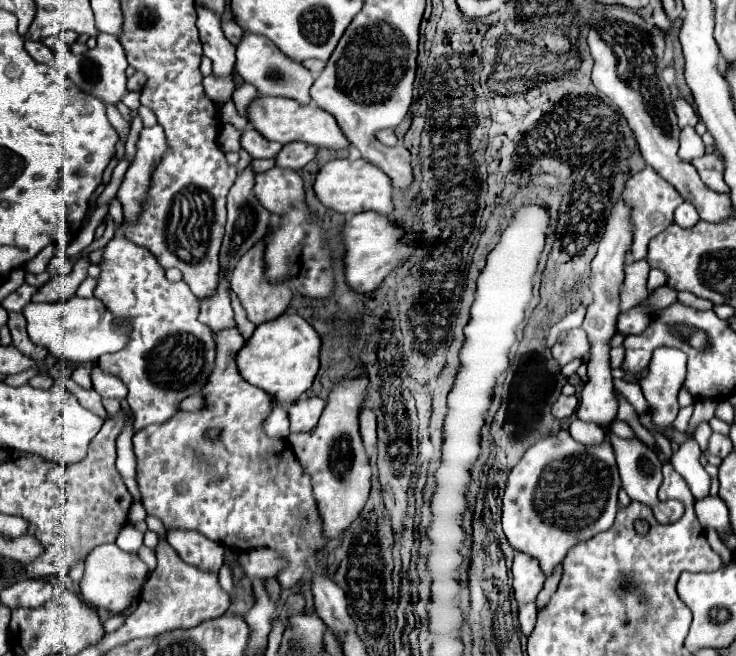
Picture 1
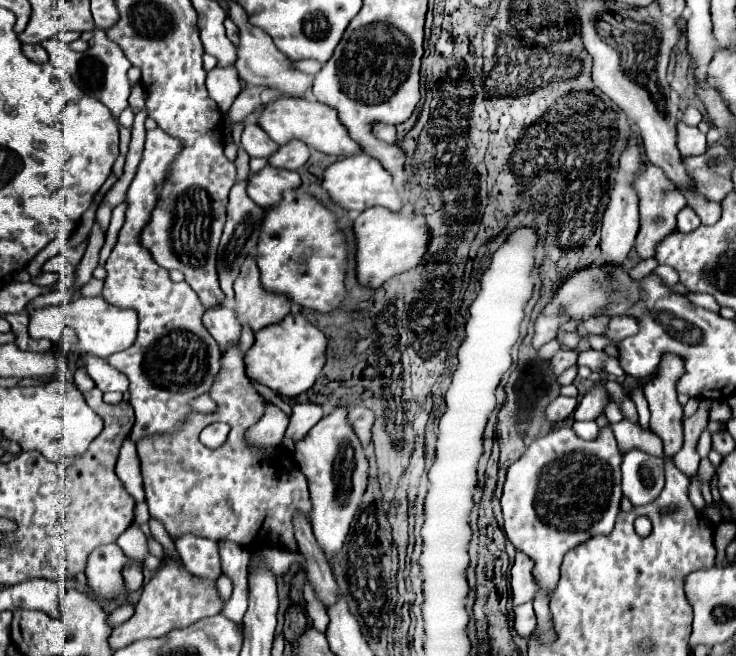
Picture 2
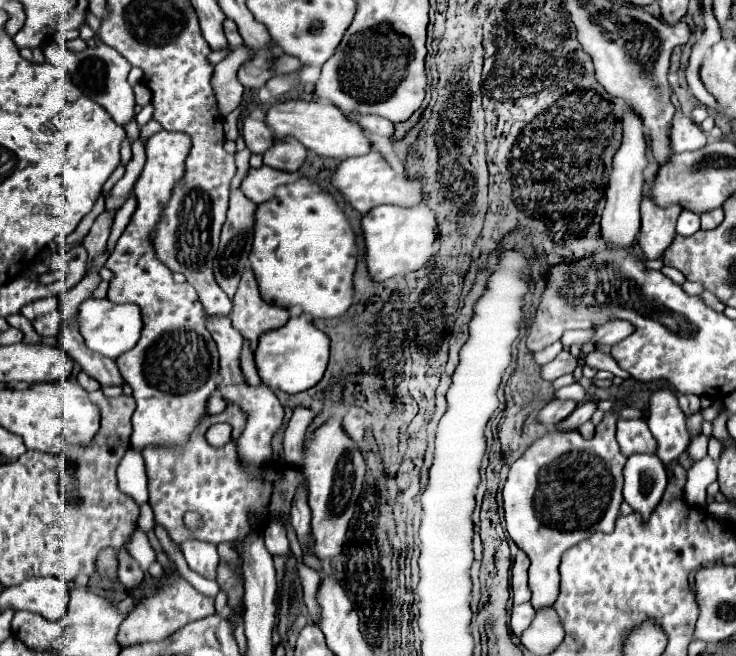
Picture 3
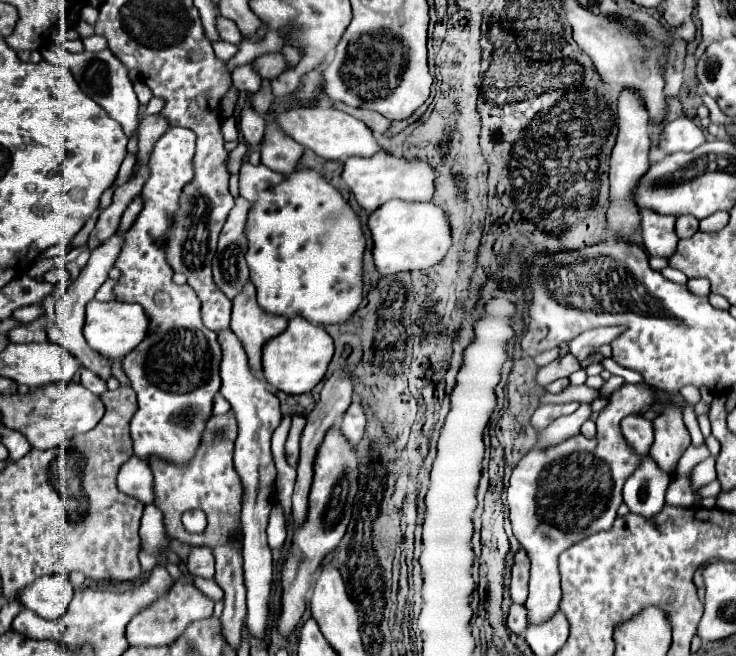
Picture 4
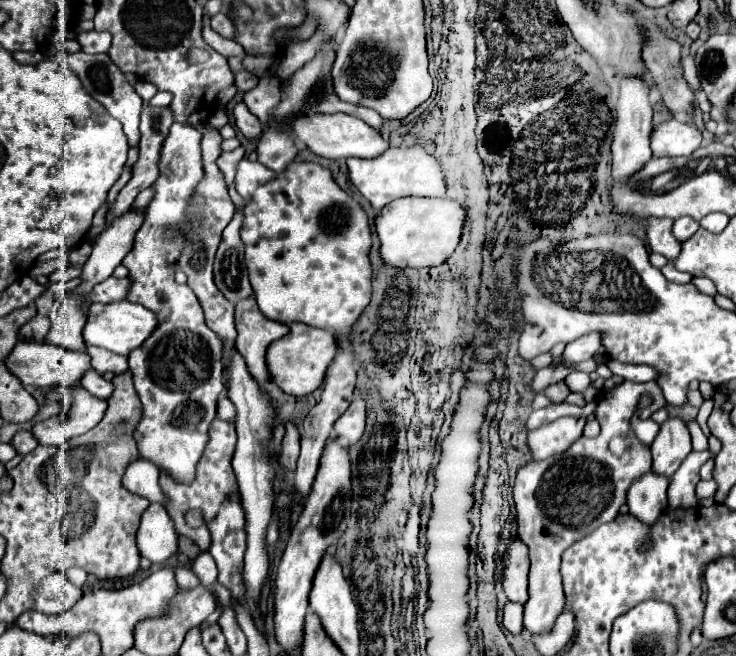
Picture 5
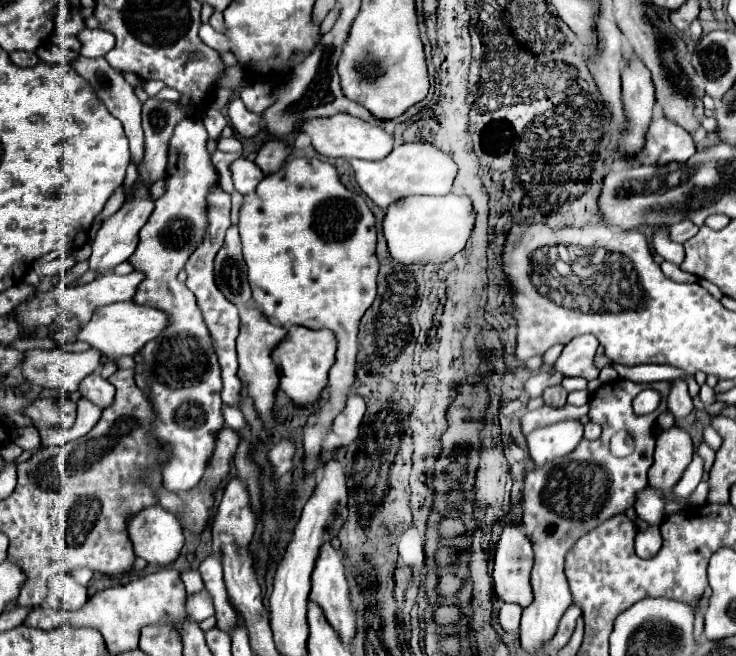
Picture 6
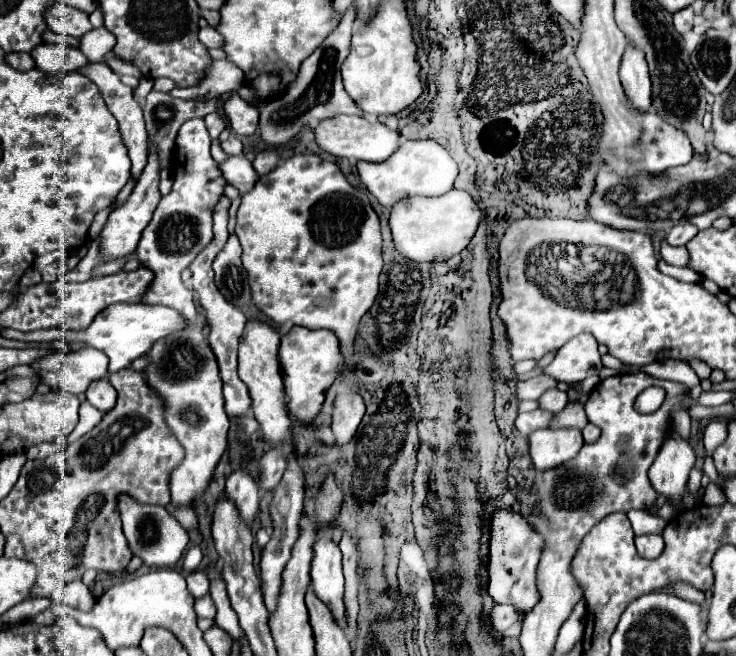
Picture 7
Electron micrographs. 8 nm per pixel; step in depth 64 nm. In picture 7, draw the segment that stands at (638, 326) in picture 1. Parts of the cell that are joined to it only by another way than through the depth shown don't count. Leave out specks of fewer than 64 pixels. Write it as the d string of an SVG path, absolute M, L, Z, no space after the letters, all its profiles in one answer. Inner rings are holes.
M580 334L558 350L554 360L544 368L544 374L558 382L576 384L588 376L600 374L602 368L602 360L596 360L596 340L590 334Z

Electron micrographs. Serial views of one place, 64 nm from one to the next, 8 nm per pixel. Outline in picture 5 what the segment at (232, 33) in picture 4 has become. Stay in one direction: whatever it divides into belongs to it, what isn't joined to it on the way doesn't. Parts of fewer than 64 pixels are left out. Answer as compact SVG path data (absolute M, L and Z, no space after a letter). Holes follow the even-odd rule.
M218 12L216 16L212 16L212 20L210 20L210 24L212 24L212 30L214 32L218 32L218 34L222 34L224 38L234 38L234 24L232 22L228 22L228 16L224 14L224 12Z

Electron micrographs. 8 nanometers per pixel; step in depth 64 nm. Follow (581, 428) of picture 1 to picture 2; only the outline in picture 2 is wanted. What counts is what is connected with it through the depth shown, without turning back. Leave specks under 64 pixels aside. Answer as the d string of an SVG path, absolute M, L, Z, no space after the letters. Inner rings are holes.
M574 422L572 428L574 428L574 432L576 432L580 438L584 438L584 440L594 440L594 438L598 436L598 426L596 426L596 422Z

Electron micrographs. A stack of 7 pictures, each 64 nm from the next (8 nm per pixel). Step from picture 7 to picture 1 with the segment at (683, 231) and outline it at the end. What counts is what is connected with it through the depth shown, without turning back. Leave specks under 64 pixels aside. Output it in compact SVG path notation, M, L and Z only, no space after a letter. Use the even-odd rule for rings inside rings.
M684 202L682 206L678 206L678 210L676 210L674 216L676 216L674 222L676 222L678 226L682 226L682 228L692 228L692 226L696 226L698 220L700 220L696 208L694 208L692 204L688 204L688 202Z

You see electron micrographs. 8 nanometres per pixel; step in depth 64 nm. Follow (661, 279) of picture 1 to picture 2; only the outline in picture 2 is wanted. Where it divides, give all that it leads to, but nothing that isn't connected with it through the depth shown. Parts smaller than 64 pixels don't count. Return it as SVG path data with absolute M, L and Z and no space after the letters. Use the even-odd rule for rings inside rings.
M658 266L654 270L654 274L658 274L668 286L676 286L678 284L678 274L674 272L674 268L668 268L668 266Z

